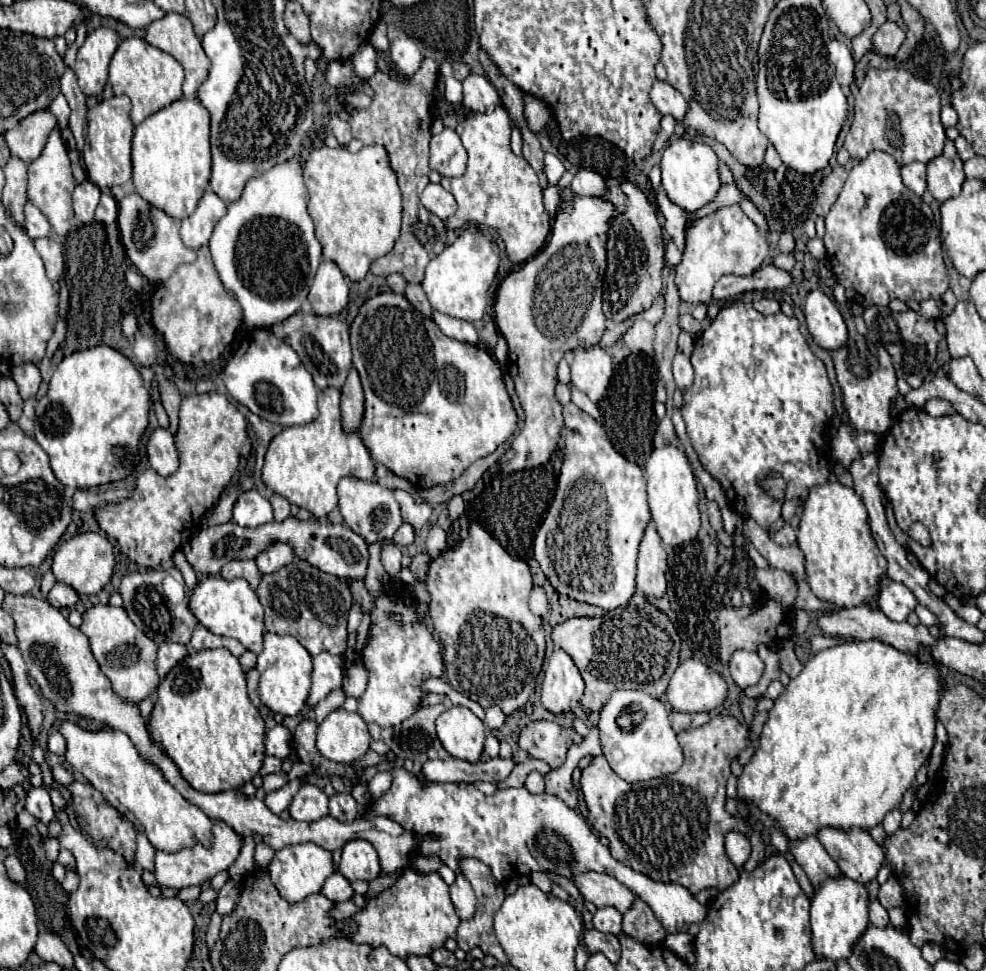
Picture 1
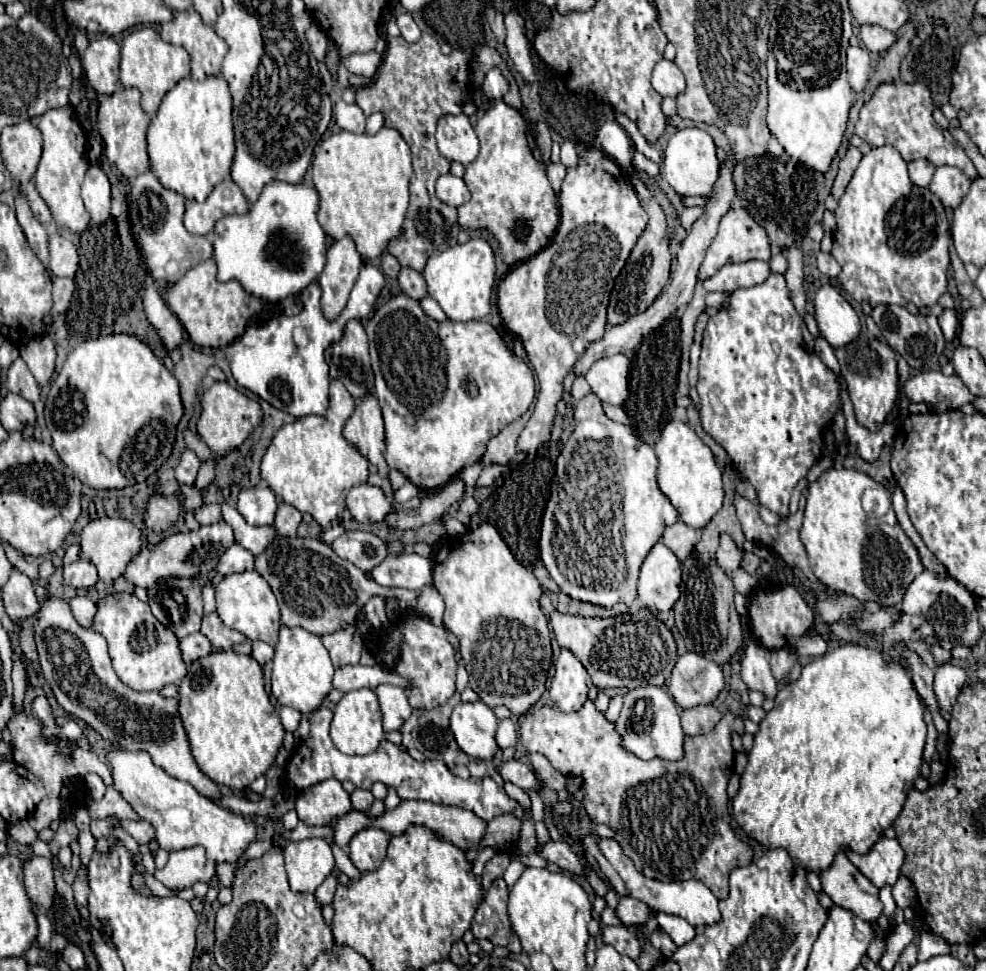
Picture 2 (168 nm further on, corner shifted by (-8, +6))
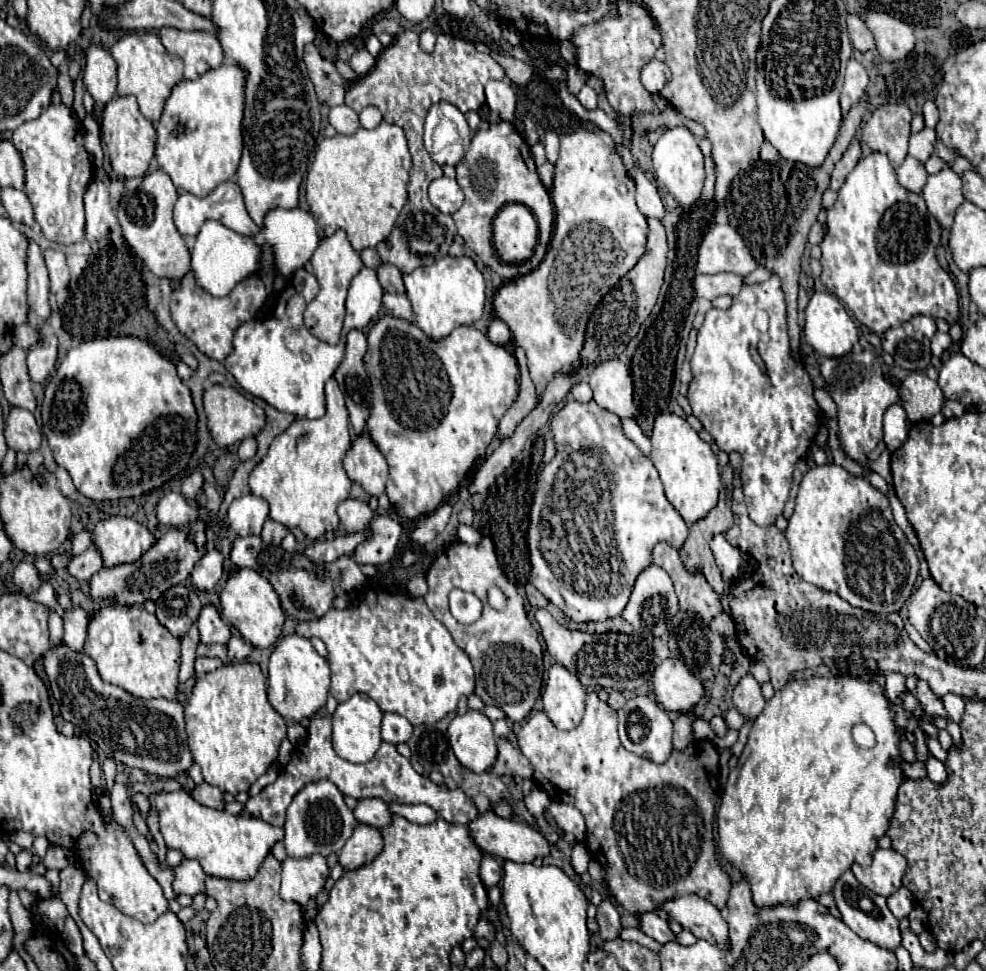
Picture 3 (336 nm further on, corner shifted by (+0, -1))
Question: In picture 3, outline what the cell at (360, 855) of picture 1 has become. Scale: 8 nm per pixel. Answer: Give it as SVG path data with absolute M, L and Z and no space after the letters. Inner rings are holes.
M359 824L351 838L345 842L341 854L339 854L339 864L345 870L357 870L365 864L369 864L383 848L381 832L373 826Z

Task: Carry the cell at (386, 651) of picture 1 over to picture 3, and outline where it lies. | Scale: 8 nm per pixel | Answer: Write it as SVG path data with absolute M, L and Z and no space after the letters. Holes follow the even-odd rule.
M385 712L385 714L383 714L381 738L383 738L385 742L391 742L391 744L407 742L409 736L411 736L411 730L413 730L413 726L411 726L409 720L405 720L403 716L391 714L391 712Z

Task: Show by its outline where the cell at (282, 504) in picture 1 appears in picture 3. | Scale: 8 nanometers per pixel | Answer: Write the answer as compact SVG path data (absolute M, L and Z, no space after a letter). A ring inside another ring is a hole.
M267 518L265 524L263 524L261 538L263 538L267 544L279 544L287 534L289 534L289 528L285 528L283 524L279 524L279 522Z

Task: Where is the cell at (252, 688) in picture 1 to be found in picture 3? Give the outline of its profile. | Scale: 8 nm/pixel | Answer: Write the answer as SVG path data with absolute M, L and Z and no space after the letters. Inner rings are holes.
M233 632L229 646L227 646L227 658L229 660L245 660L251 654L251 650L253 648L237 632Z

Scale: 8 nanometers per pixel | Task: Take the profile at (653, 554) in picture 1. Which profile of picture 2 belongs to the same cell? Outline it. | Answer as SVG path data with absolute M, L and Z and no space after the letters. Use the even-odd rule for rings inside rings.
M661 541L647 555L639 573L639 603L649 611L669 611L681 595L681 563Z

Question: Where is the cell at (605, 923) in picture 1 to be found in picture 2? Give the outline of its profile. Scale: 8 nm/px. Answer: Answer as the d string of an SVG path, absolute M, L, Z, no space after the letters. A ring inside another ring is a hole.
M621 897L615 913L623 921L623 925L633 925L633 923L643 925L653 917L653 911L643 901L637 901L633 897Z

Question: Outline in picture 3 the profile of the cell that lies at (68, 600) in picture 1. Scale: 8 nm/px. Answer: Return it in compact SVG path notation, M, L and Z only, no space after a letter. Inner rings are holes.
M93 546L87 548L81 556L75 556L67 566L69 574L77 578L81 584L87 584L101 568L103 568L103 560L101 556L97 556L97 550Z

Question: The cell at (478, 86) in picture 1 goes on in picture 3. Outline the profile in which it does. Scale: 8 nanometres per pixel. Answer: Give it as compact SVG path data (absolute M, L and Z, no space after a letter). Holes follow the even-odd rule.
M489 80L485 86L485 96L493 112L499 112L505 120L513 122L515 92L507 80Z

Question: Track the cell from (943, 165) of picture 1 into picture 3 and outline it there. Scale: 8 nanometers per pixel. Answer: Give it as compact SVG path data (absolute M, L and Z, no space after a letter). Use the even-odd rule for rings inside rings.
M945 168L929 176L923 188L923 198L927 202L929 212L937 218L937 222L943 228L949 228L953 224L955 210L965 200L961 192L961 178L951 168Z

